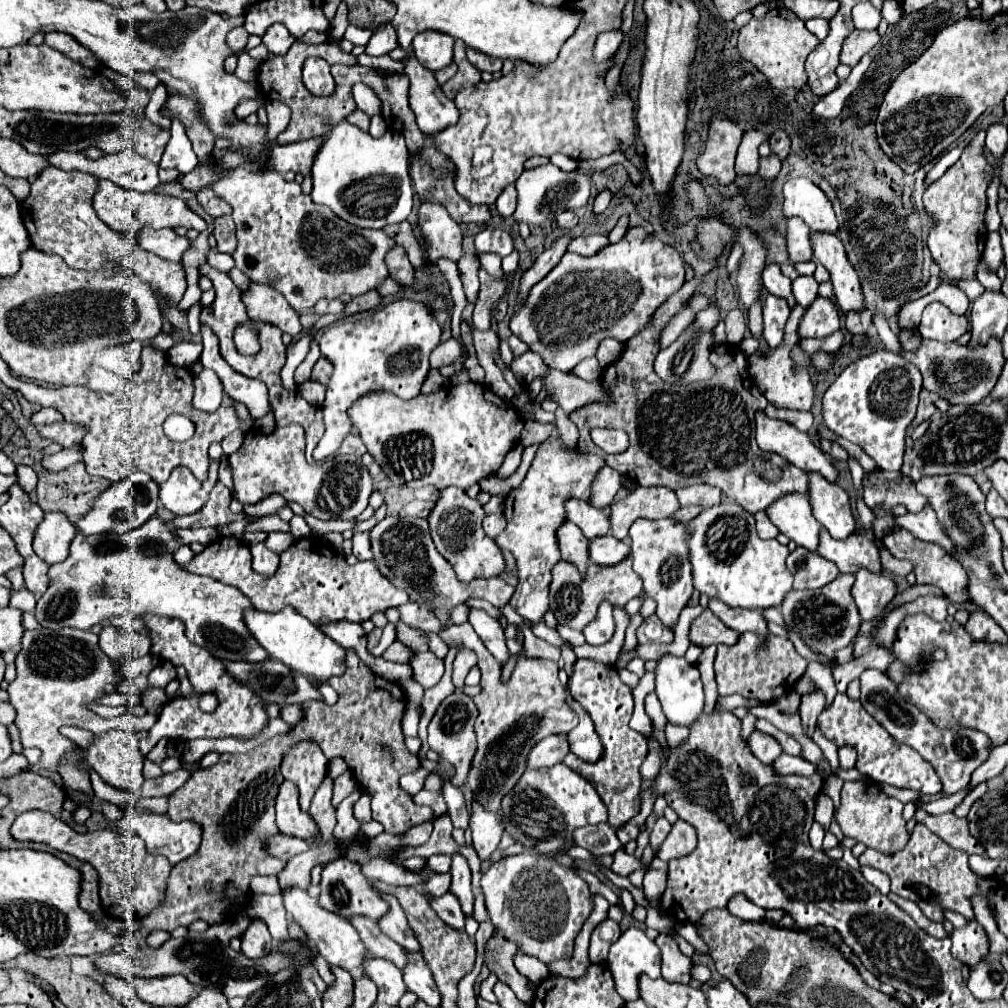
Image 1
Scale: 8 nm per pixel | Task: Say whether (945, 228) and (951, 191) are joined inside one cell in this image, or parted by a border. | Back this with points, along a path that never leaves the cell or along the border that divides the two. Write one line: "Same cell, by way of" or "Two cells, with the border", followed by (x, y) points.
Same cell, by way of (959, 221)

